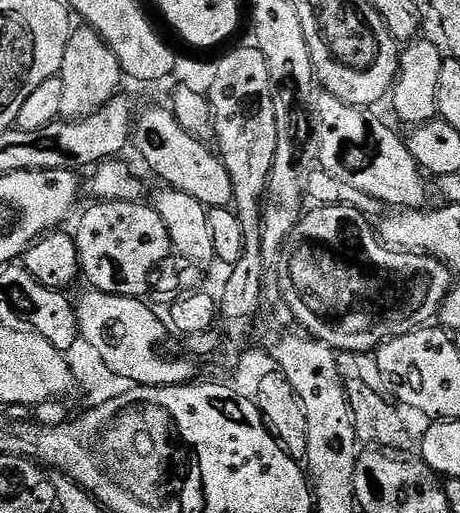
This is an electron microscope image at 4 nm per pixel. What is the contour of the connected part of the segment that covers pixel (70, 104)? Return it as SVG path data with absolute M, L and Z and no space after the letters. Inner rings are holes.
M89 26L75 27L64 50L64 62L60 79L64 86L64 98L60 102L62 116L67 120L81 120L103 108L119 91L124 81L122 63L102 40L102 35Z

